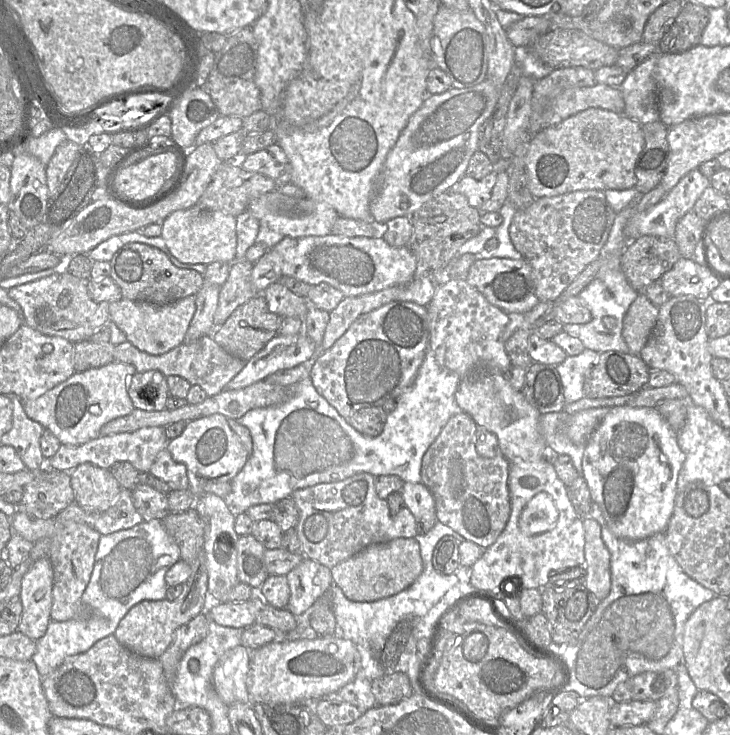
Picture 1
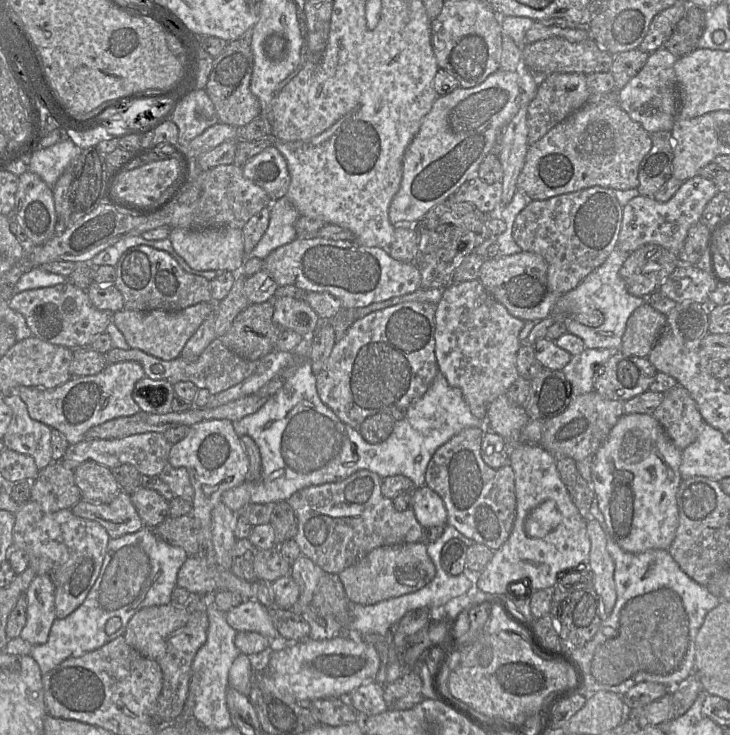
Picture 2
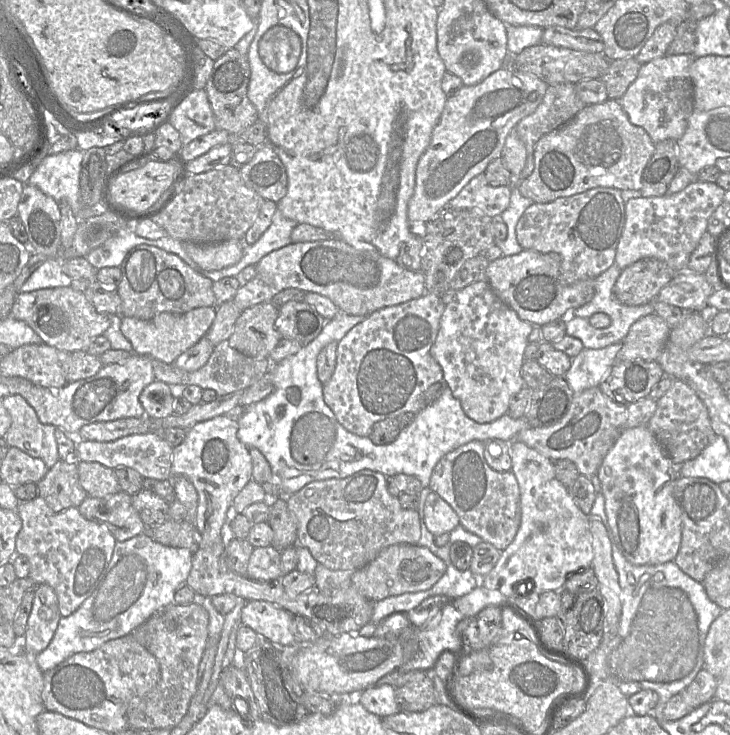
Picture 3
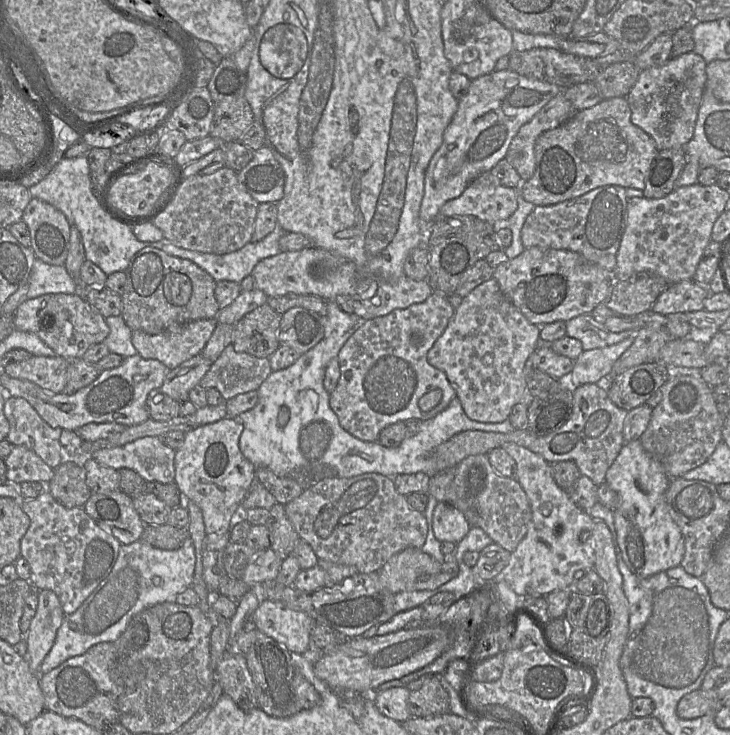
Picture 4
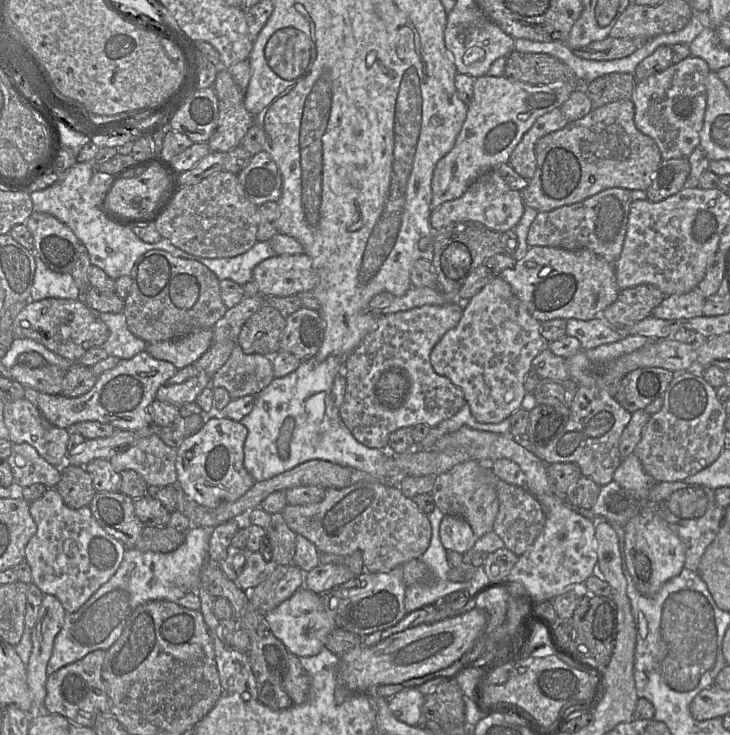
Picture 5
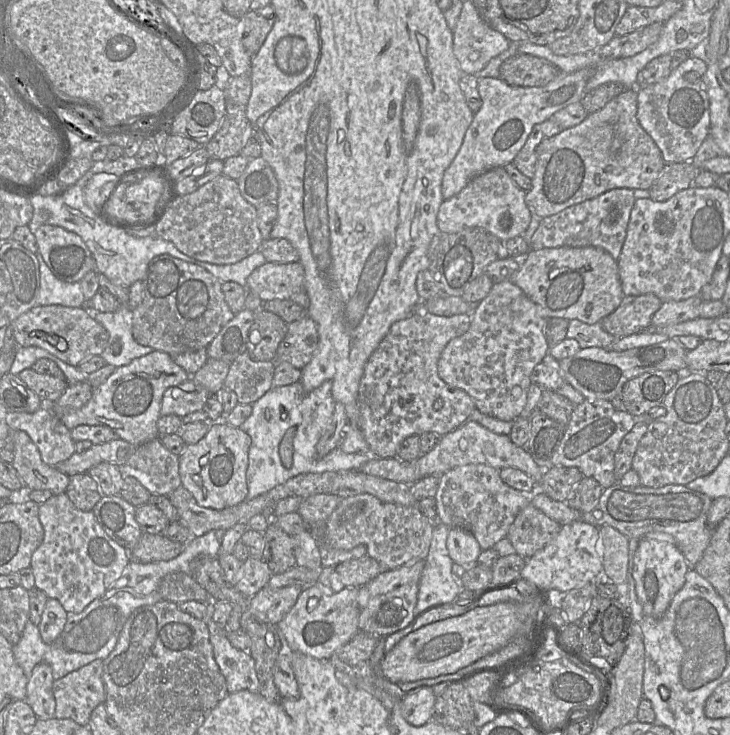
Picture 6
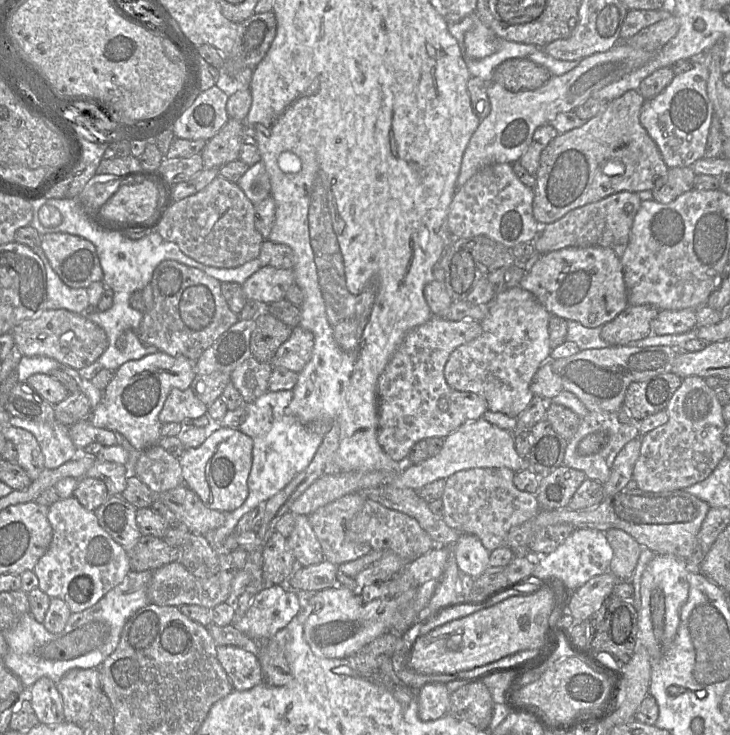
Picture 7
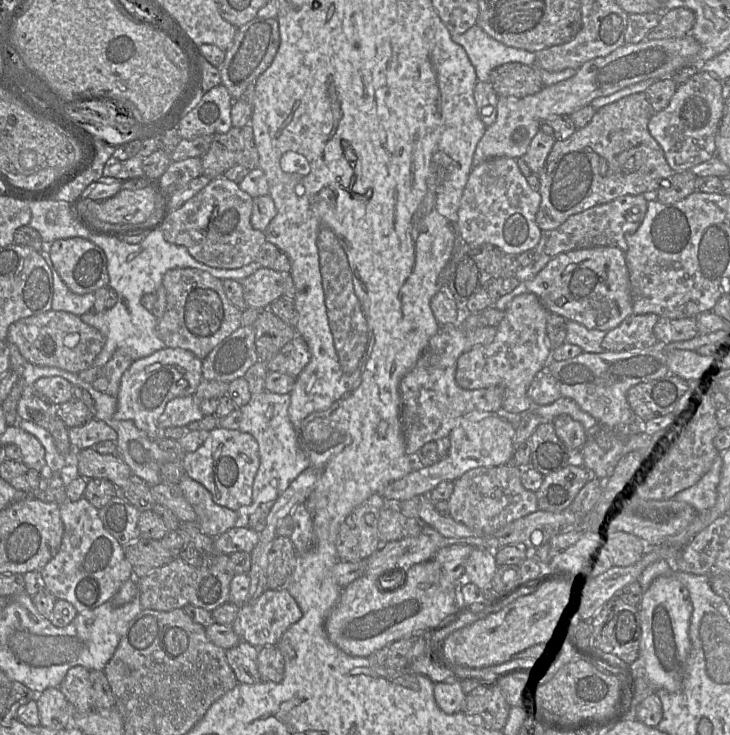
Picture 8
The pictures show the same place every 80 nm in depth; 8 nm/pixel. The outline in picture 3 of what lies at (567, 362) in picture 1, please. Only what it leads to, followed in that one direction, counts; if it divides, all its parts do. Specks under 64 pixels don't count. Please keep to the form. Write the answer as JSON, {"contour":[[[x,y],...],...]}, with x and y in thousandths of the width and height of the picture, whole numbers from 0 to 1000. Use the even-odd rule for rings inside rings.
{"contour":[[[852,467],[822,475],[800,473],[785,486],[782,498],[773,510],[785,533],[789,536],[819,527],[844,493],[851,472]]]}

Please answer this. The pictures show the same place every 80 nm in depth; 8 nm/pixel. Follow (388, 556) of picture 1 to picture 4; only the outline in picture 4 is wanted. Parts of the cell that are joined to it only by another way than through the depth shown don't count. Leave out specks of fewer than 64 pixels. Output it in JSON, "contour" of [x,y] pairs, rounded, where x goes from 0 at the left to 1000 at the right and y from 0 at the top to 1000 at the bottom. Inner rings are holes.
{"contour":[[[556,746],[519,774],[523,796],[538,808],[553,804],[595,803],[629,780],[625,763],[600,765],[573,746]]]}

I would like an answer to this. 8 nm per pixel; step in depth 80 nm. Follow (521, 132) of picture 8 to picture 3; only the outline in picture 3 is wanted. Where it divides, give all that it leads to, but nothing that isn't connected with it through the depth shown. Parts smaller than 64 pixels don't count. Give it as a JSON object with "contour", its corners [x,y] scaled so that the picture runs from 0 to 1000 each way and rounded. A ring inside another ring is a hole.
{"contour":[[[686,93],[679,98],[670,102],[666,107],[660,112],[645,116],[645,117],[633,117],[630,122],[627,122],[621,131],[614,132],[607,152],[603,158],[601,166],[595,173],[590,184],[590,192],[582,207],[577,211],[571,227],[570,227],[570,237],[568,237],[568,254],[564,268],[559,275],[559,284],[558,284],[558,295],[562,301],[563,306],[563,317],[564,317],[564,305],[567,302],[581,305],[584,303],[596,290],[599,290],[604,283],[614,279],[615,273],[626,267],[626,264],[633,259],[633,256],[642,249],[642,246],[663,235],[668,223],[679,216],[685,215],[692,190],[701,176],[707,173],[707,170],[721,158],[726,156],[733,151],[737,143],[741,140],[748,124],[751,120],[751,114],[745,110],[737,107],[730,102],[725,102],[721,99],[715,99],[708,97],[703,93]]]}

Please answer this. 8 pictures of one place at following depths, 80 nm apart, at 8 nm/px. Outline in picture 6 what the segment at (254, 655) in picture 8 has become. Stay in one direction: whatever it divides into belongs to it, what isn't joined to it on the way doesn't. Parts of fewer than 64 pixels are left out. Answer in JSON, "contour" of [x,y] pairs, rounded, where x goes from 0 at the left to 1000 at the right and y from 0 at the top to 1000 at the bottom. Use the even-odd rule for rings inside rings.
{"contour":[[[292,818],[284,820],[282,848],[293,895],[310,925],[312,943],[330,939],[352,943],[355,925],[349,898],[340,886],[321,880],[310,865],[308,853],[292,844]]]}

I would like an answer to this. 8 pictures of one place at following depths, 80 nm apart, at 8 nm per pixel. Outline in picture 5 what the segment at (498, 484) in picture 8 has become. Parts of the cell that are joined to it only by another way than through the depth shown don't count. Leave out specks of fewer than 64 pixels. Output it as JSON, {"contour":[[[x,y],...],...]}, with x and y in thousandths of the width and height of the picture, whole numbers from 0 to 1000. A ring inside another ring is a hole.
{"contour":[[[648,624],[630,630],[615,641],[599,646],[589,669],[601,694],[608,701],[629,702],[640,709],[652,732],[675,721],[684,694],[679,665],[663,654],[663,638],[670,635],[671,630]]]}

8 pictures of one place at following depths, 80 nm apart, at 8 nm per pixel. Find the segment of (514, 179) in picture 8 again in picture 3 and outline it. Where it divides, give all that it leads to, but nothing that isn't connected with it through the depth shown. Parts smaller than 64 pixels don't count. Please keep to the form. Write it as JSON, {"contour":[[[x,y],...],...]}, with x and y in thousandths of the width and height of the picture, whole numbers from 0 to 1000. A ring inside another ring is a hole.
{"contour":[[[663,235],[647,242],[640,252],[618,271],[614,280],[623,284],[648,284],[674,298],[685,297],[699,276],[701,253],[674,254]]]}

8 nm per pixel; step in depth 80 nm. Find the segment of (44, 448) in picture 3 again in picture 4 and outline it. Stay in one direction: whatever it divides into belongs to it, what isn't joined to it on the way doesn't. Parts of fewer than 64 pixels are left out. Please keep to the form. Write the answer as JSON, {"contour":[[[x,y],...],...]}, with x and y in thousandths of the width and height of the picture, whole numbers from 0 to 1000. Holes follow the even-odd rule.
{"contour":[[[14,539],[8,543],[7,546],[7,550],[5,550],[5,563],[12,574],[12,578],[14,578],[14,586],[8,595],[8,597],[19,607],[23,607],[23,605],[29,605],[29,607],[34,607],[36,610],[44,612],[45,615],[48,615],[66,634],[68,634],[70,637],[73,638],[77,638],[89,624],[104,624],[104,623],[90,623],[90,620],[88,619],[86,616],[86,610],[82,604],[82,593],[84,593],[84,589],[86,586],[86,584],[84,582],[73,582],[70,581],[64,574],[62,574],[56,567],[55,565],[51,562],[51,559],[45,555],[45,552],[37,546],[34,544],[33,541],[27,541],[27,540],[18,540],[18,539]]]}

